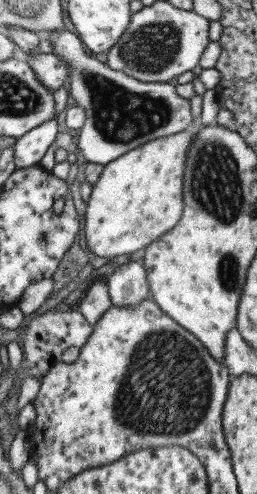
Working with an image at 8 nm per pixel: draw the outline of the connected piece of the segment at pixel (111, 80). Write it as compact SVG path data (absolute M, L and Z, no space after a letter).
M65 28L50 30L47 38L51 40L52 53L68 63L68 94L85 110L85 123L76 141L81 159L106 165L141 144L179 133L192 124L190 101L176 93L176 86L142 82L112 70L106 63L86 54L78 36Z

